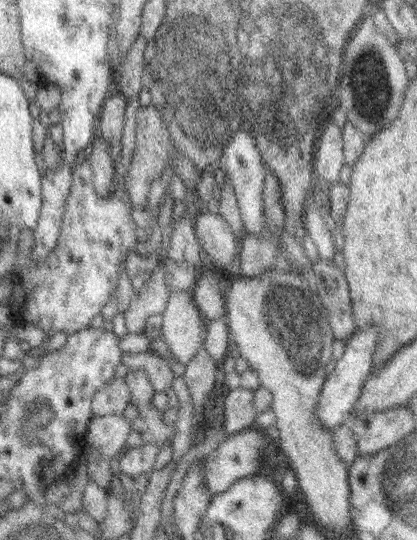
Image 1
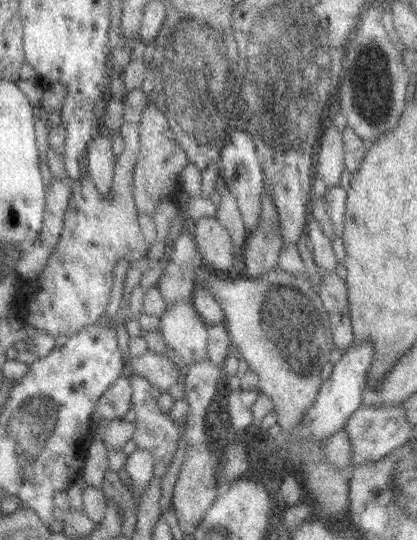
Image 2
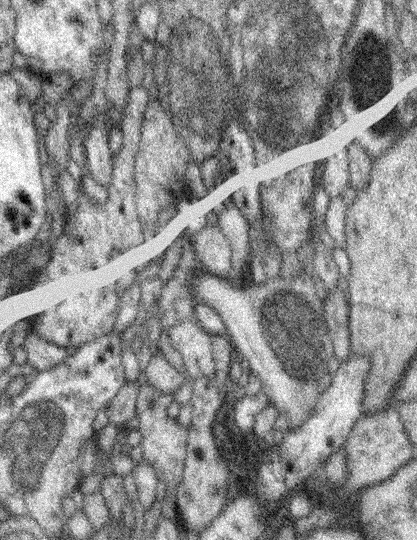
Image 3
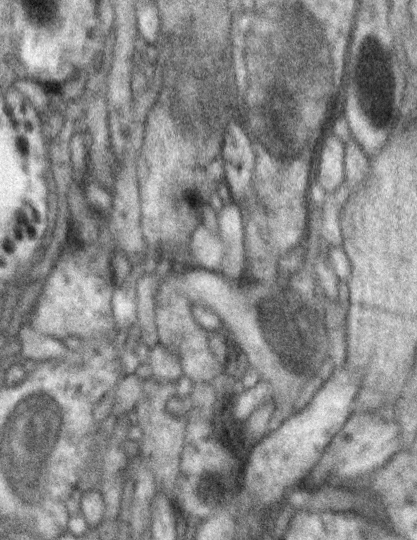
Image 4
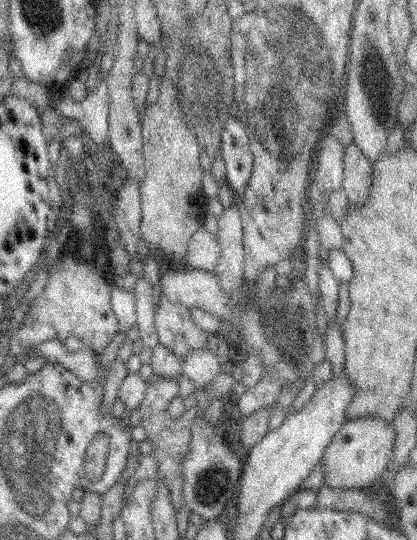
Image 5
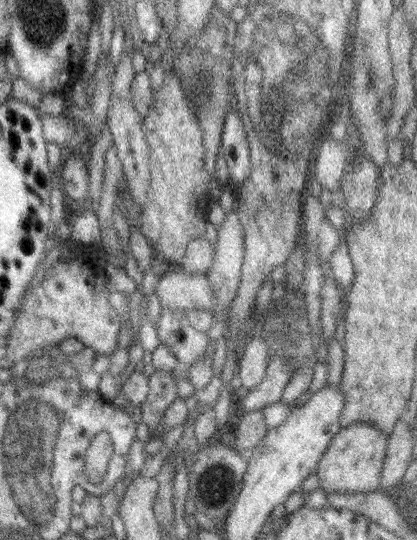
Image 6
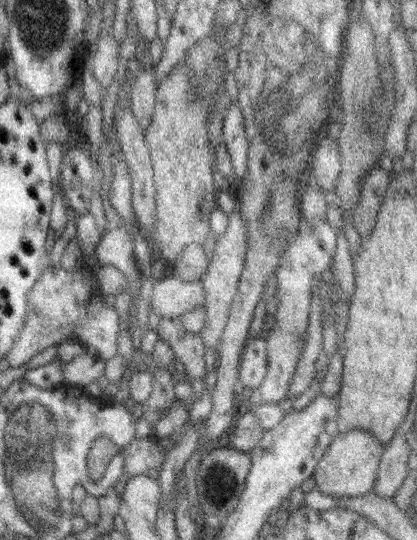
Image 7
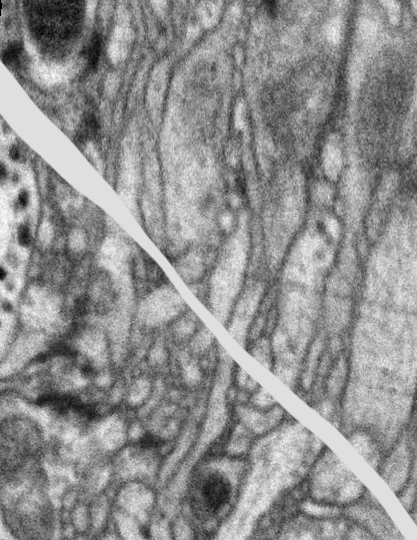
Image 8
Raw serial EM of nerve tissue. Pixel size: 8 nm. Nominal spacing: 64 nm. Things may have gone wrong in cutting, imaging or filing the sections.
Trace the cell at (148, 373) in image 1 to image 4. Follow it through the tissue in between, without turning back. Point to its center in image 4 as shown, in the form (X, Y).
(164, 368)

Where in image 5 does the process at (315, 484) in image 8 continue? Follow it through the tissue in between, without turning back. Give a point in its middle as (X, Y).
(357, 456)

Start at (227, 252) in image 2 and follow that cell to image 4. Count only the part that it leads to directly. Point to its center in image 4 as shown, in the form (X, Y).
(207, 248)

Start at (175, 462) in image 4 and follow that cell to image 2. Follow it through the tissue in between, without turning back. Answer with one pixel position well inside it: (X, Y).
(155, 432)

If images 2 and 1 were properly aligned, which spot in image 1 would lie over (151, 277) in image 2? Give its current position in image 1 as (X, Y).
(151, 277)

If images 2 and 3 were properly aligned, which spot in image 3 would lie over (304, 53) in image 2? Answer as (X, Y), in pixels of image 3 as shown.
(300, 46)

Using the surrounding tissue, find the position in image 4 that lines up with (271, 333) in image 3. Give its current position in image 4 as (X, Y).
(269, 328)

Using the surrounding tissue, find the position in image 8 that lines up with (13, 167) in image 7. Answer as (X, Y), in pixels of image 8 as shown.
(1, 177)

